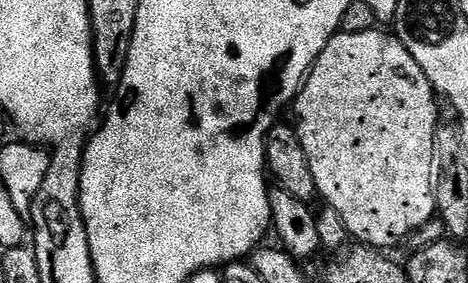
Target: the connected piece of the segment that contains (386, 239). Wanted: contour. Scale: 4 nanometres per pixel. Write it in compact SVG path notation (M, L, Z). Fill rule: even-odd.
M373 31L370 33L337 33L336 36L330 39L330 43L326 43L326 47L318 55L318 59L312 65L312 69L308 72L308 76L304 78L303 85L300 86L299 93L296 94L294 102L294 110L296 109L296 118L294 118L294 124L298 135L302 139L302 147L306 147L306 159L310 159L310 171L314 175L314 183L316 184L316 192L322 198L324 196L323 204L338 211L342 217L342 221L348 229L349 238L355 239L361 245L373 245L375 249L381 251L391 250L391 245L396 245L403 239L407 233L415 234L417 231L424 228L424 225L433 220L437 216L436 212L436 152L434 151L434 135L436 134L436 127L438 124L438 116L436 117L436 104L438 104L438 98L432 88L432 84L426 79L426 75L422 71L422 67L418 67L418 63L414 63L414 55L410 55L410 51L406 51L406 47L402 42L396 38L391 32L388 31Z

